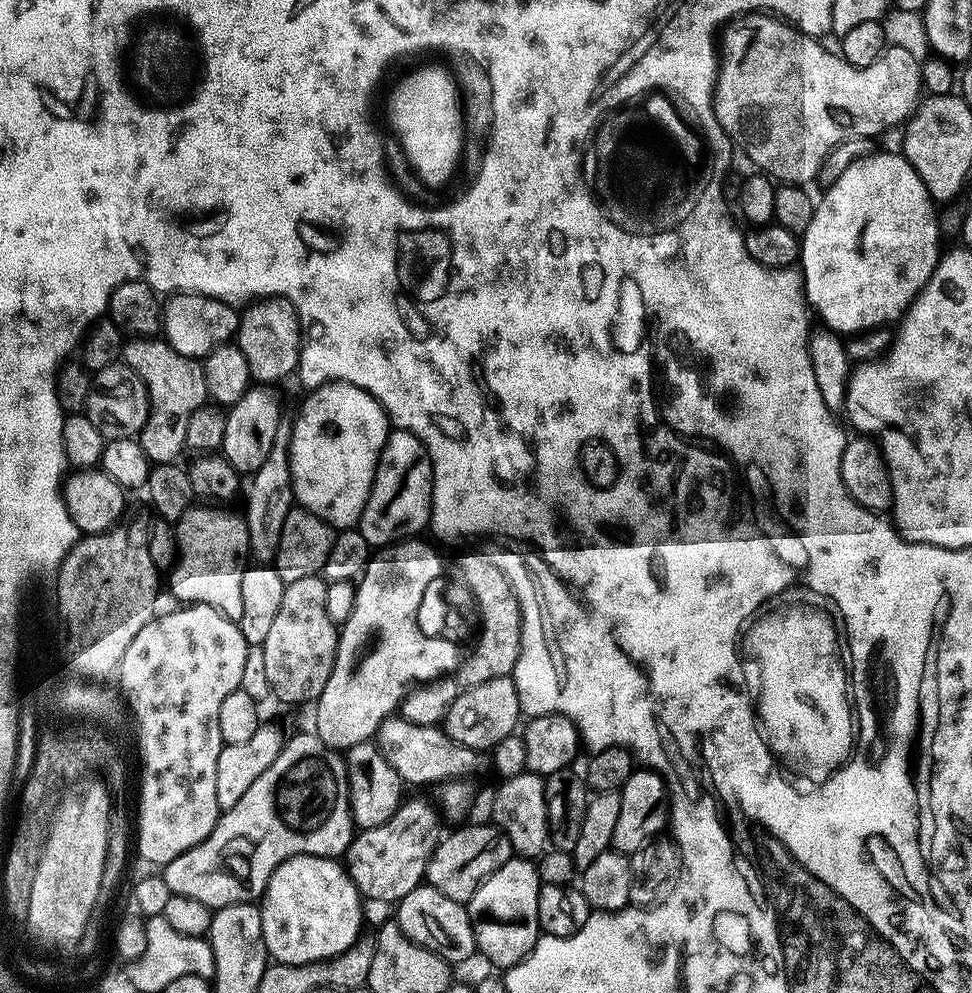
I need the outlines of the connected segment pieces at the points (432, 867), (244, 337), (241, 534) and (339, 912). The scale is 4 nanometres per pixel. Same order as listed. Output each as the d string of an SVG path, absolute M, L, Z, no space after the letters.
M488 823L489 825L467 824L460 826L465 826L465 828L450 833L444 841L441 839L433 847L426 873L427 883L431 887L446 894L446 898L463 905L467 905L478 890L478 886L482 886L482 882L486 878L490 878L490 874L494 874L494 870L498 870L498 866L502 866L514 856L506 834L499 828L491 823Z
M265 296L249 303L240 312L240 325L234 342L246 357L246 366L253 381L272 382L268 380L284 380L291 372L293 375L300 362L302 347L300 319L294 306L281 296Z
M193 506L182 514L182 518L175 521L176 543L178 545L178 563L171 569L168 584L174 595L185 605L209 604L218 609L226 618L237 622L243 621L246 616L246 563L250 553L248 550L248 521L243 515L236 512L227 512L227 507L199 508Z
M295 856L279 864L258 907L268 955L278 964L313 964L342 954L361 937L362 897L343 867L326 856Z

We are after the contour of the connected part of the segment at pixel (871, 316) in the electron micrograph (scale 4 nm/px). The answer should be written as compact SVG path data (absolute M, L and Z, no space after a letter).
M876 150L867 156L860 156L854 162L850 162L850 166L846 166L846 171L843 172L842 178L838 178L838 182L827 185L823 191L824 197L821 200L819 197L814 210L814 218L810 218L810 226L806 226L804 235L800 240L798 268L804 278L804 294L811 311L815 315L817 312L824 319L821 321L825 327L841 334L860 331L860 333L863 333L865 330L876 330L879 324L888 324L891 320L893 322L899 321L904 313L907 312L908 307L912 305L918 293L927 286L928 279L934 274L934 270L939 264L942 255L940 224L936 221L937 205L926 190L922 178L918 178L914 166L910 166L910 162L903 154L896 153L895 156L892 152L879 152L879 150Z

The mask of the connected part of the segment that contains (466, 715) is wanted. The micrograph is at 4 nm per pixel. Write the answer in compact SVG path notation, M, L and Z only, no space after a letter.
M503 676L490 678L490 682L482 682L473 688L461 690L458 698L454 698L450 710L444 715L442 727L456 744L473 750L481 750L480 748L491 750L498 742L502 742L502 738L513 735L521 720L516 684L511 676Z

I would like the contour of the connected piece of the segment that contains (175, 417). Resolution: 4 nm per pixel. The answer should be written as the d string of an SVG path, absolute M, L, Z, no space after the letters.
M163 338L129 339L122 349L122 360L139 374L148 388L148 417L138 437L146 458L152 464L179 461L180 451L186 448L186 426L190 426L190 414L205 407L209 399L203 363L178 354L178 350L170 347Z

